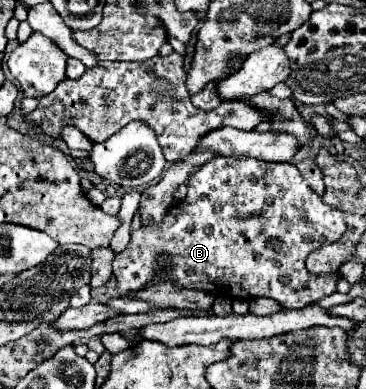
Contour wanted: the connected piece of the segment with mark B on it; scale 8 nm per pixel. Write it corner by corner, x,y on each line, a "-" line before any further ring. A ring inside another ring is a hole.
216,157
190,175
186,199
174,205
160,225
140,227
138,231
132,231
128,247
114,259
116,291
120,295
126,295
128,291
158,281
156,259
160,255
168,255
172,257
170,279
174,279
180,287
202,289
226,299
270,297
284,309
300,309
336,291
336,275
328,273
316,277
308,273
304,263
310,251
322,247
324,243
338,241
344,231
344,213
322,203
322,197
316,195
308,183
304,183
304,177
292,163
264,163
252,157
-
270,237
282,239
282,247
274,249
268,243

